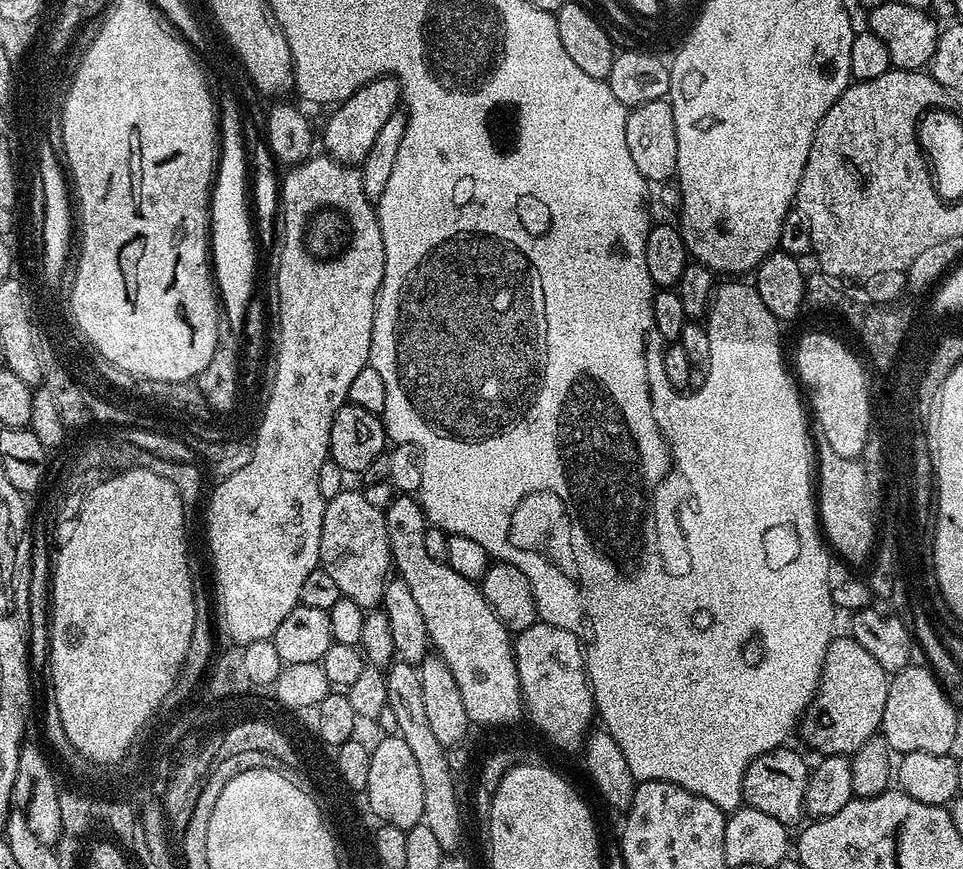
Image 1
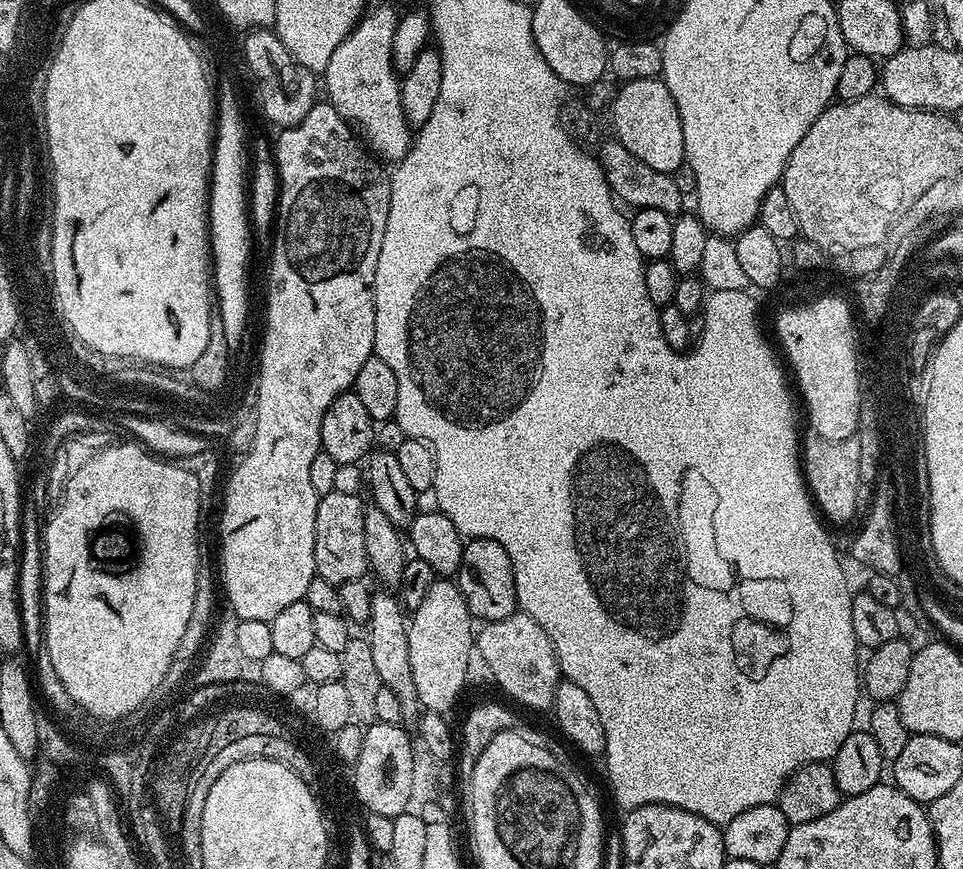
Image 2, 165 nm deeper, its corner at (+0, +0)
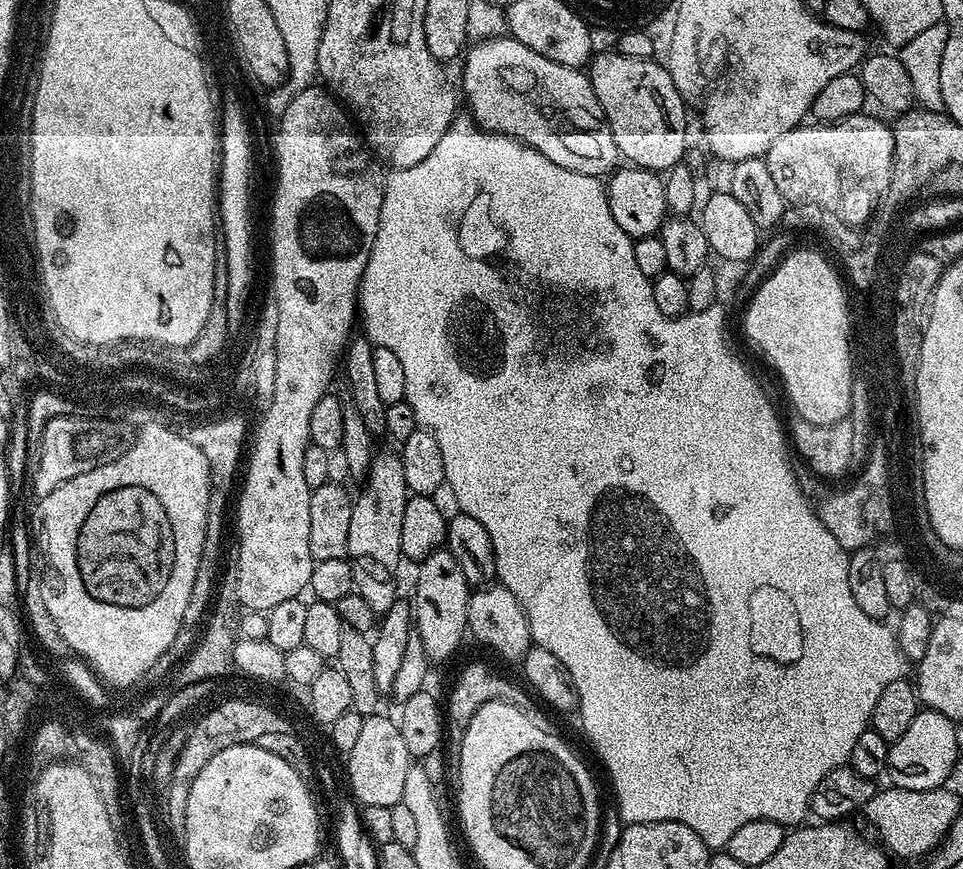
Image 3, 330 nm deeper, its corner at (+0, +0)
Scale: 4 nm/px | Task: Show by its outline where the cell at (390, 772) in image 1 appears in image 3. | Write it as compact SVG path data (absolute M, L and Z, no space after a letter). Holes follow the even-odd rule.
M384 715L364 717L354 750L346 754L346 771L351 793L361 805L393 808L404 799L406 770L412 767L414 760L406 750L399 723Z

